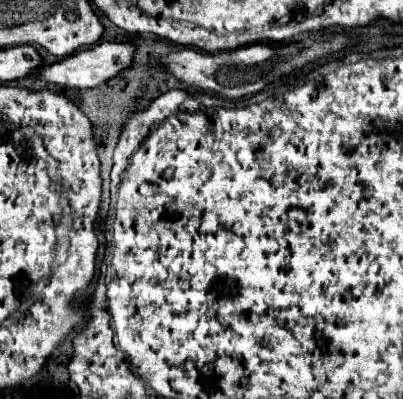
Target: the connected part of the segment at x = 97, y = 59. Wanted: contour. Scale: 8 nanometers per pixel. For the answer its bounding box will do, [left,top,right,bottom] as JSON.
[38,41,134,89]

